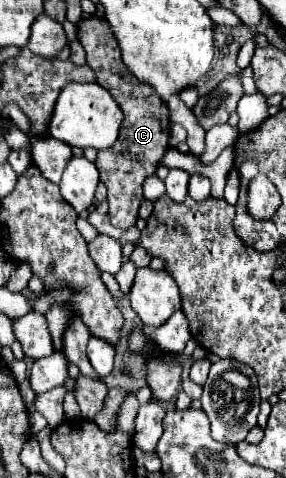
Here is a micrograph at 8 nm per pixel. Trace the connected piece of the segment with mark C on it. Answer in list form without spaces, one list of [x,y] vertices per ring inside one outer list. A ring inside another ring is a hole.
[[[98,17],[82,19],[78,23],[78,39],[86,49],[90,67],[96,71],[96,81],[114,95],[114,99],[124,111],[120,137],[114,143],[114,147],[98,153],[96,167],[100,171],[100,181],[108,187],[108,207],[110,207],[112,223],[120,229],[128,229],[138,219],[144,179],[156,173],[164,153],[168,151],[170,113],[166,103],[154,91],[154,87],[140,83],[138,79],[134,79],[134,75],[130,75],[128,67],[122,63],[118,41],[110,31],[106,19],[98,19]]]

